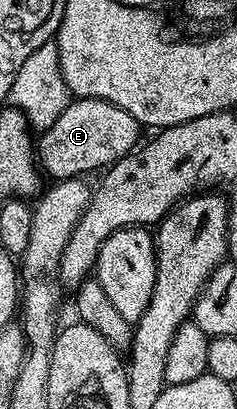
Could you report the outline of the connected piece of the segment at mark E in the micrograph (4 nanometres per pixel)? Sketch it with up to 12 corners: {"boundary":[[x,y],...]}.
{"boundary":[[103,99],[70,100],[35,152],[50,178],[104,171],[143,126]]}

